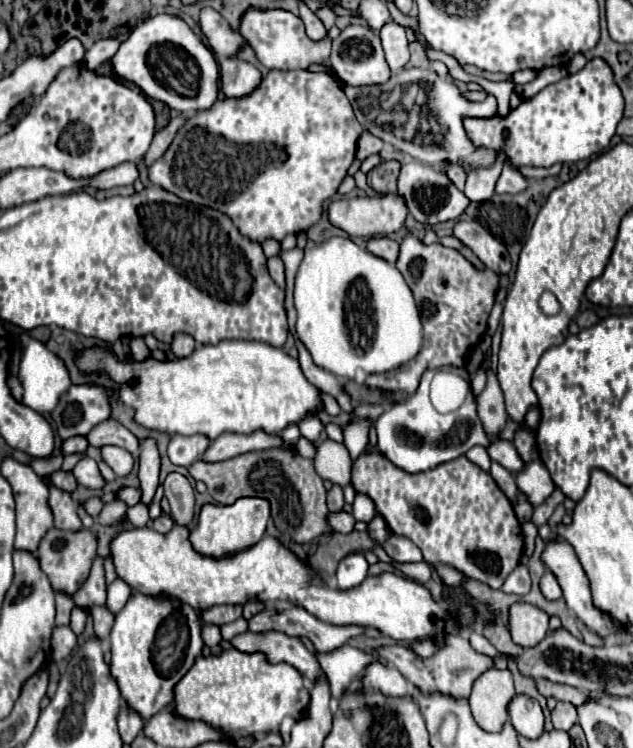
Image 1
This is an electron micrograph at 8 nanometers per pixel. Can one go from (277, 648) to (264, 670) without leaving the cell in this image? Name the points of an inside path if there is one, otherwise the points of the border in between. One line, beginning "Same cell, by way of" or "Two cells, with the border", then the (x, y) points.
Two cells, with the border (230, 646), (243, 651), (243, 653), (254, 653), (261, 650), (263, 653), (268, 654), (268, 658), (272, 662), (289, 662), (304, 674), (309, 687)

